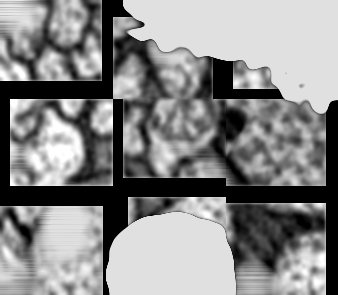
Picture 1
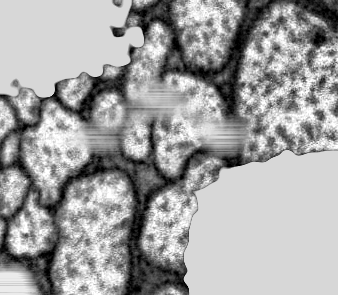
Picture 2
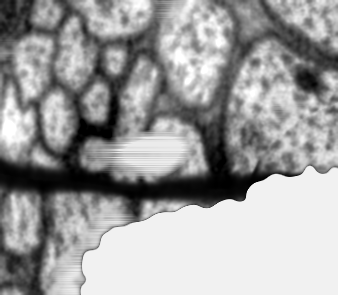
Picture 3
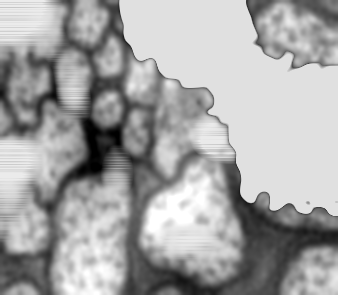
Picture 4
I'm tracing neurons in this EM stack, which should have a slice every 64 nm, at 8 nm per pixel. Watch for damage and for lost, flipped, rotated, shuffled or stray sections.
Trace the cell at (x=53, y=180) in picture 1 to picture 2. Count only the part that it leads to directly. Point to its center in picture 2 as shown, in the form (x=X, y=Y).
(x=60, y=147)

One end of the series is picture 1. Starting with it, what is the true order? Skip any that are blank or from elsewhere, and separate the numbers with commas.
1, 4, 2, 3

